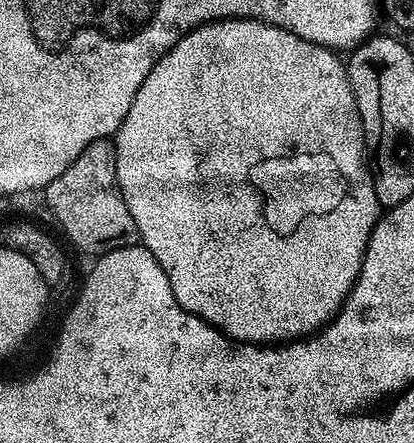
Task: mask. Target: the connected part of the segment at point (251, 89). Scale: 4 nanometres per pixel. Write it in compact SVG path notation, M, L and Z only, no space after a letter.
M211 20L208 24L202 24L199 28L194 28L189 34L182 36L173 47L149 70L149 75L145 82L141 82L141 90L137 90L137 95L133 97L133 106L129 106L129 114L125 114L125 122L115 131L115 153L117 154L117 182L119 183L119 193L129 206L129 214L133 214L133 222L139 231L139 239L143 247L157 258L157 266L165 270L165 278L169 278L169 286L173 286L173 298L185 310L189 310L195 316L200 316L205 322L209 322L219 332L225 333L230 340L241 344L265 344L268 346L278 346L284 342L298 340L302 337L312 335L319 331L325 324L329 324L331 319L339 312L339 307L345 302L345 298L351 293L351 287L357 282L361 262L365 258L365 250L369 238L375 229L375 223L380 218L381 209L377 202L377 190L373 190L373 178L369 167L368 157L365 155L365 145L363 142L363 123L361 114L357 110L355 95L351 89L351 83L347 77L346 63L338 60L336 53L332 49L324 48L322 44L314 44L297 34L293 34L284 28L278 28L272 24L266 24L263 20Z

